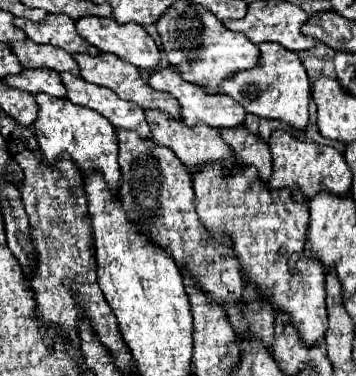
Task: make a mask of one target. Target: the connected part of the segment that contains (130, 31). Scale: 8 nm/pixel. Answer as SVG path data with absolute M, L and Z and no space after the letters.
M84 16L84 18L78 18L78 20L76 20L76 30L78 30L78 34L80 34L86 42L90 42L92 46L96 46L98 50L116 54L118 58L122 58L124 62L134 64L136 68L154 70L154 68L158 66L158 62L160 62L160 50L158 50L156 42L152 40L152 36L150 36L140 24L134 24L134 22L118 24L114 18Z

